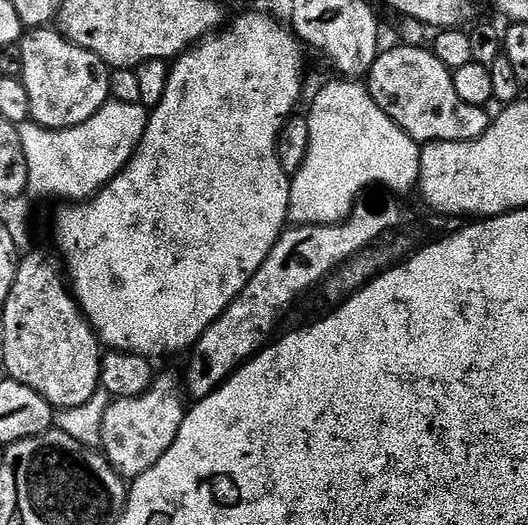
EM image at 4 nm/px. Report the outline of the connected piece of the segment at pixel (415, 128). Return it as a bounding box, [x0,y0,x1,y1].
[369,44,491,143]

